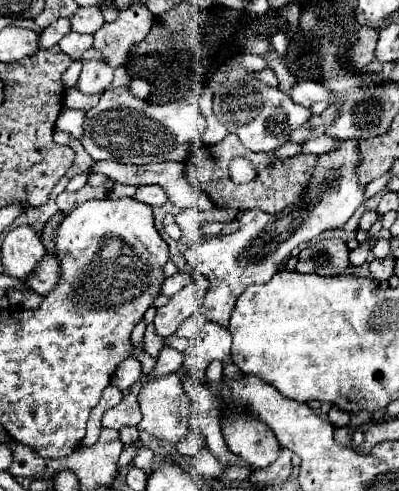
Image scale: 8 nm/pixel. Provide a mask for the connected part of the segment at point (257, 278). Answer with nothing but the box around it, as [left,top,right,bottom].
[184,140,362,328]

